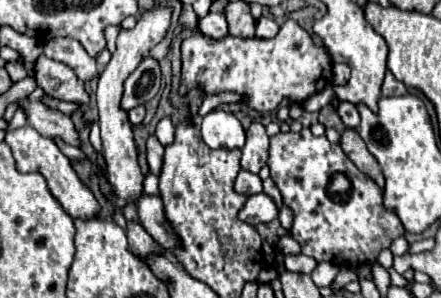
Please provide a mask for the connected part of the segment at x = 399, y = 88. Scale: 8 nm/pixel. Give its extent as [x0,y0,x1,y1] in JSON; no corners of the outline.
[382,72,406,96]

